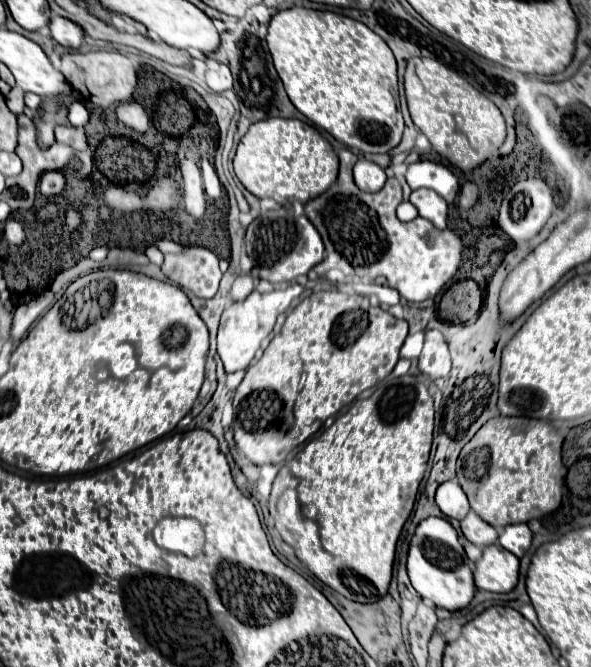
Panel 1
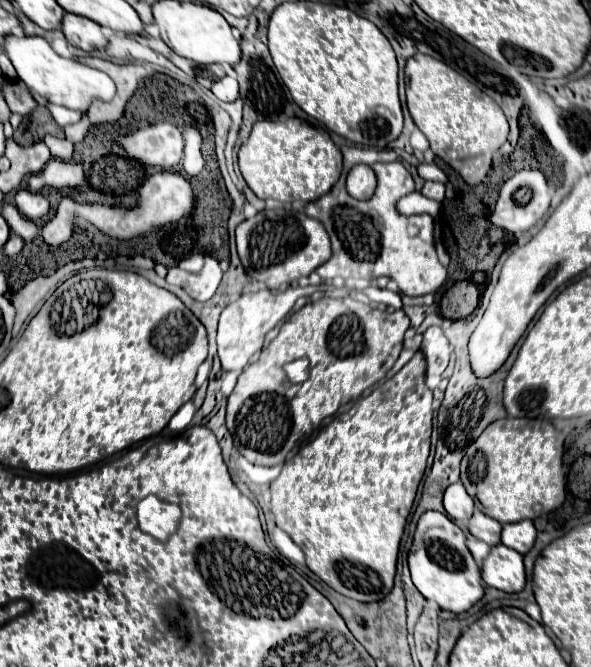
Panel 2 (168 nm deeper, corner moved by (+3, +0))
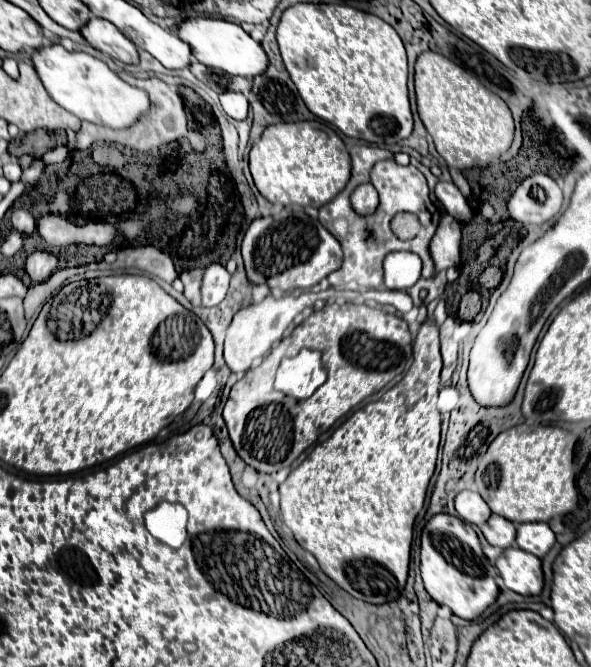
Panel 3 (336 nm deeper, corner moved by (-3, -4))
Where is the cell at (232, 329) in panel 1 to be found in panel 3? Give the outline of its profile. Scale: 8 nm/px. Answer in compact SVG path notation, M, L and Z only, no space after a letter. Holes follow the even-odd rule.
M302 292L300 296L292 296L292 294L286 294L282 298L274 298L272 294L266 296L260 304L252 304L248 308L242 308L230 328L228 328L228 334L226 334L226 342L224 342L224 358L226 358L226 364L232 372L248 372L252 362L258 360L258 358L264 358L266 352L272 348L274 342L282 340L286 328L292 324L294 316L300 314L304 308L312 308L316 300L322 300L326 298L326 292Z

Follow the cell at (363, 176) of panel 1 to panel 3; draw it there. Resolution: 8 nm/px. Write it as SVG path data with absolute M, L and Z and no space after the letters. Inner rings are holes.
M362 184L352 192L350 202L360 216L368 216L372 210L378 208L378 192L372 184Z

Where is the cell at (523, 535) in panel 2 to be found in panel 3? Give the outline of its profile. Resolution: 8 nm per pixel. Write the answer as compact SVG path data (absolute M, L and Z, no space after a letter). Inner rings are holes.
M546 522L520 524L516 528L516 544L538 558L544 558L554 542L556 542L556 536Z

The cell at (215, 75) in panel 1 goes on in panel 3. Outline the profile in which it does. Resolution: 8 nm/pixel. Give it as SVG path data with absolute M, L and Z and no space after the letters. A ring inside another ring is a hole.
M224 92L220 94L220 104L224 112L234 120L244 120L248 116L248 100L244 98L244 94Z

